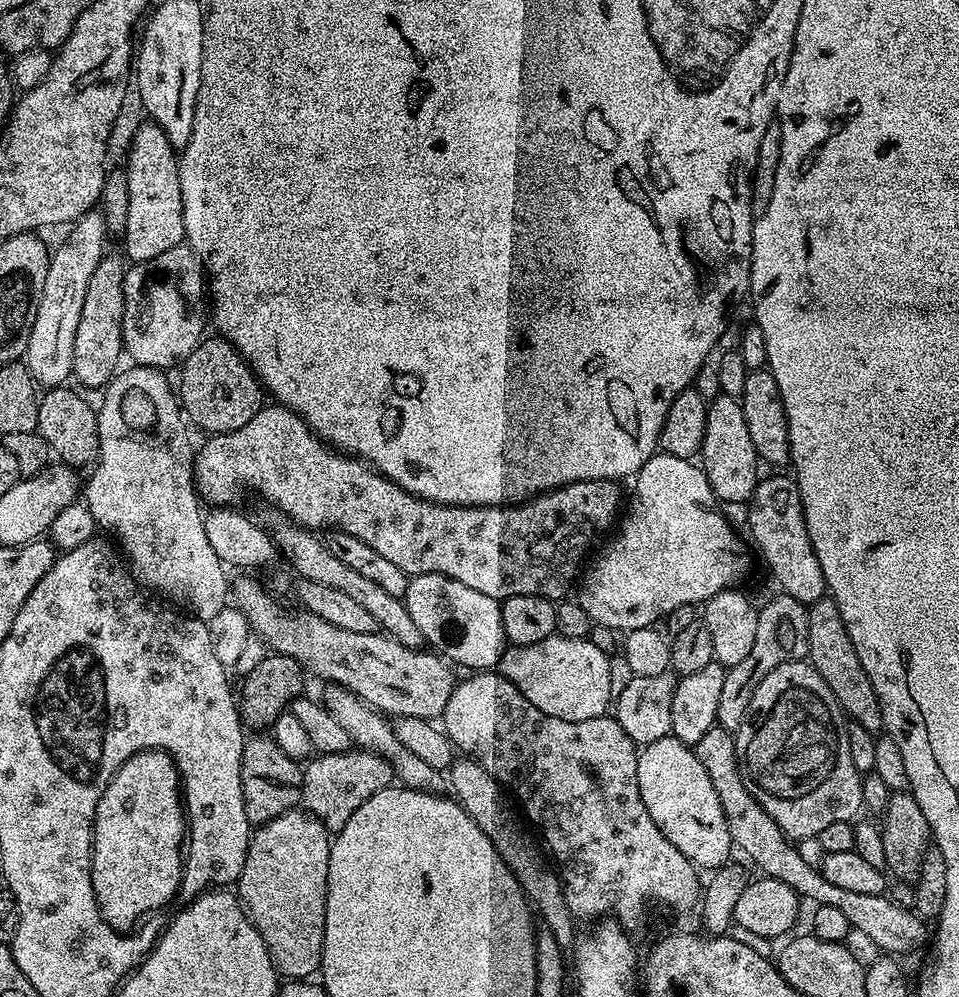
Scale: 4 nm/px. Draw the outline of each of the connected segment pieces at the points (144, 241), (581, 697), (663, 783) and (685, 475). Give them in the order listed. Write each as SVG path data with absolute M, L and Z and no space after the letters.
M144 122L133 134L126 169L129 213L122 237L123 255L129 261L139 262L158 258L158 254L166 254L166 250L185 243L178 152L157 124Z
M553 634L530 646L512 646L501 656L498 668L526 698L526 702L534 702L534 706L538 706L542 714L550 714L566 722L582 722L586 718L605 715L614 700L610 694L609 653L598 650L591 638L566 638Z
M673 735L643 745L638 752L638 790L658 830L697 869L715 870L729 863L728 855L734 852L734 845L726 826L726 814L722 814L722 802L718 802L710 774L706 774L689 745Z
M660 452L644 463L642 470L636 473L634 483L632 501L629 504L627 501L626 511L619 517L616 537L597 554L589 568L587 565L583 569L578 595L578 603L586 610L593 625L624 634L659 625L670 610L678 610L678 606L700 606L714 594L735 589L739 585L736 583L746 579L752 568L752 560L739 534L719 512L717 498L699 463Z

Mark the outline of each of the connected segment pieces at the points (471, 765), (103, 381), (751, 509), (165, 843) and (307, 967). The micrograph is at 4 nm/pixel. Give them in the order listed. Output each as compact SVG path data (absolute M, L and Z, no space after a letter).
M471 758L453 759L446 775L451 795L456 803L463 806L466 814L470 814L470 818L474 818L474 822L480 827L482 834L486 834L486 838L490 838L490 842L494 842L502 862L506 862L506 866L512 871L514 878L518 878L518 882L522 886L525 896L528 897L529 905L534 909L535 915L539 919L540 916L544 919L542 921L543 927L548 928L550 934L554 934L560 948L571 949L578 939L578 931L576 932L575 926L572 925L574 914L570 910L570 906L566 906L564 885L557 869L551 863L548 865L544 861L545 853L542 851L541 845L539 843L536 845L524 833L517 809L515 807L512 809L504 801L504 796L506 797L505 789L501 788L500 783L493 776L486 774L486 770L482 770L482 766L477 760Z
M106 254L100 260L98 267L94 270L94 276L90 278L90 285L86 288L85 301L82 302L81 317L78 318L77 333L74 334L74 356L71 359L72 376L82 385L97 390L107 387L109 381L115 376L119 369L118 362L124 354L123 340L121 338L122 314L125 308L124 280L126 264L121 255L112 256Z
M791 475L768 476L765 480L763 477L757 483L746 511L752 540L756 543L761 558L768 563L773 578L780 583L779 591L805 606L811 606L816 600L825 599L822 566L818 566L818 554L814 554L814 546L806 530L802 498L795 479Z
M156 748L135 752L114 774L102 798L98 798L92 823L92 885L102 918L115 932L131 929L141 918L152 914L148 912L158 911L178 896L184 878L185 848L186 808L182 803L180 771L166 752Z
M307 810L278 814L251 833L246 862L238 881L240 902L262 934L277 973L289 981L319 973L324 949L326 894L330 866L330 833Z

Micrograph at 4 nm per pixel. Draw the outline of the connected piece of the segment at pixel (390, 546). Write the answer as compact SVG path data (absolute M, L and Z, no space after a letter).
M275 402L260 408L258 414L254 414L254 418L250 418L250 422L246 422L246 426L242 426L233 432L209 435L205 440L208 441L202 446L199 445L198 451L195 453L195 486L201 501L207 502L209 500L207 503L212 506L232 506L237 503L235 500L249 488L250 491L257 492L262 499L269 500L280 511L277 513L283 514L294 524L301 524L301 526L309 530L324 528L323 530L354 534L354 538L366 542L366 546L370 546L370 550L378 550L378 554L382 554L382 558L387 558L389 562L394 562L394 566L406 570L406 574L410 578L422 574L442 574L446 578L454 578L454 582L462 582L462 586L470 586L470 590L478 590L481 594L490 594L490 598L501 602L518 594L541 596L553 602L565 599L569 595L568 587L571 586L572 579L574 579L574 584L578 573L581 571L582 563L580 564L580 559L587 554L592 539L595 536L602 535L608 527L611 529L617 523L618 513L622 508L622 500L620 504L621 485L615 480L587 480L586 482L564 484L560 488L553 488L550 492L542 492L539 496L532 497L531 500L503 506L495 504L489 508L463 508L462 506L450 506L449 504L435 504L402 490L400 486L390 482L382 473L376 471L371 464L365 464L363 460L357 460L354 456L341 454L332 445L325 444L297 412L291 412L283 404Z

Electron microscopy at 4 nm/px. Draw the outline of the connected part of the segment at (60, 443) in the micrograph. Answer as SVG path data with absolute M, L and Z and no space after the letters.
M57 386L47 389L39 397L36 431L48 443L49 453L59 463L83 470L84 467L87 469L89 466L95 465L96 459L100 457L97 409L86 397L79 396L74 389L68 387Z

